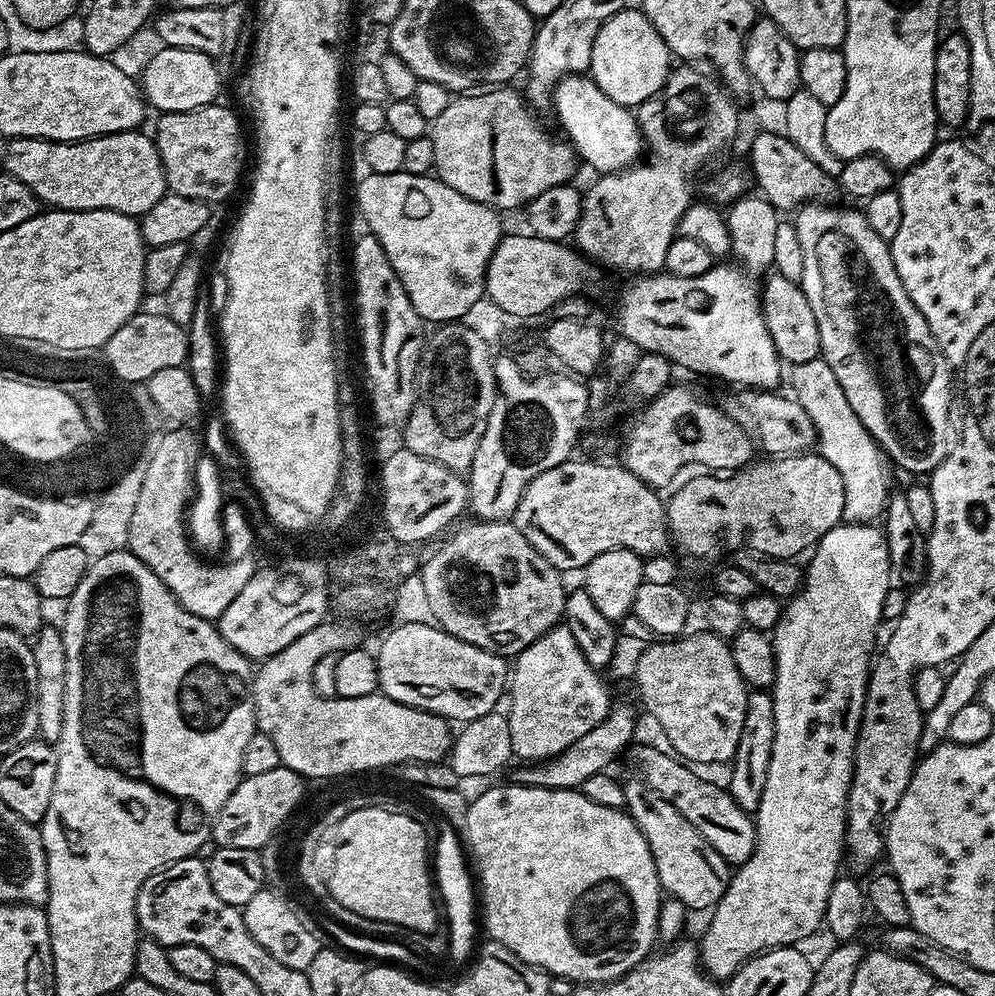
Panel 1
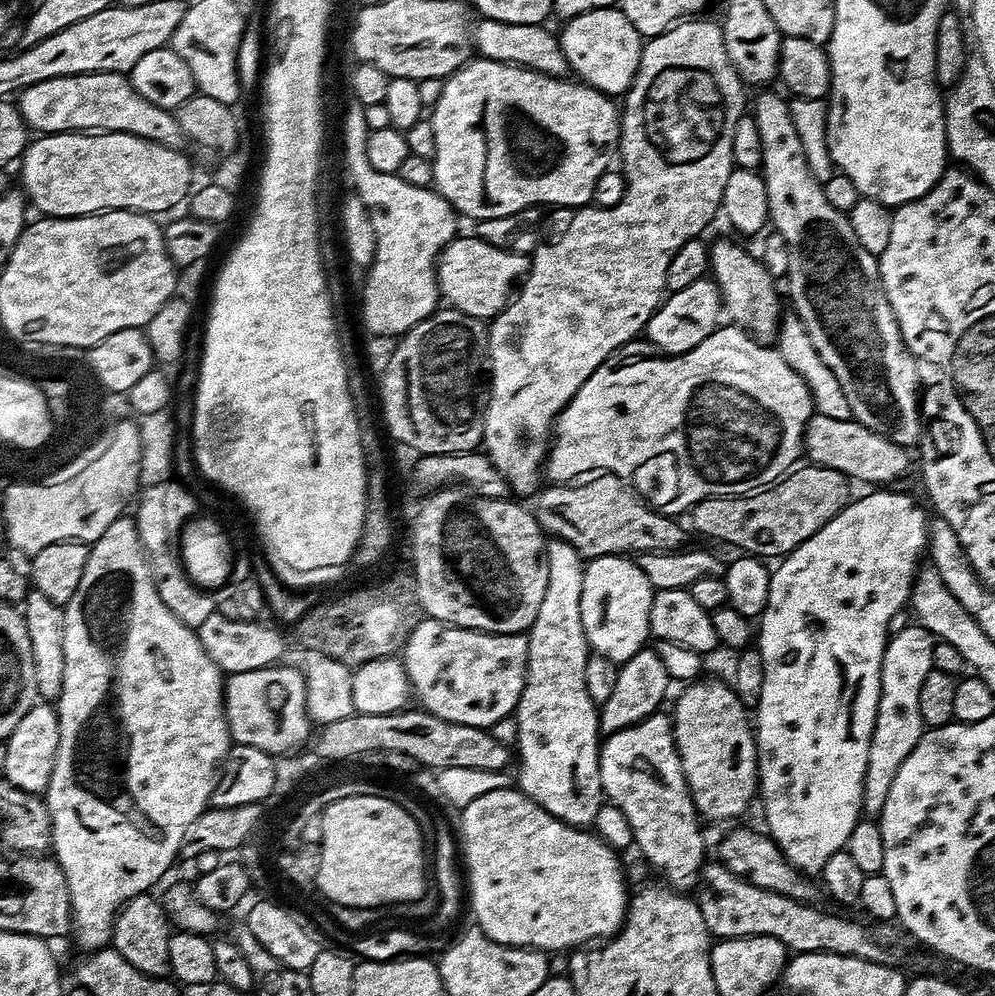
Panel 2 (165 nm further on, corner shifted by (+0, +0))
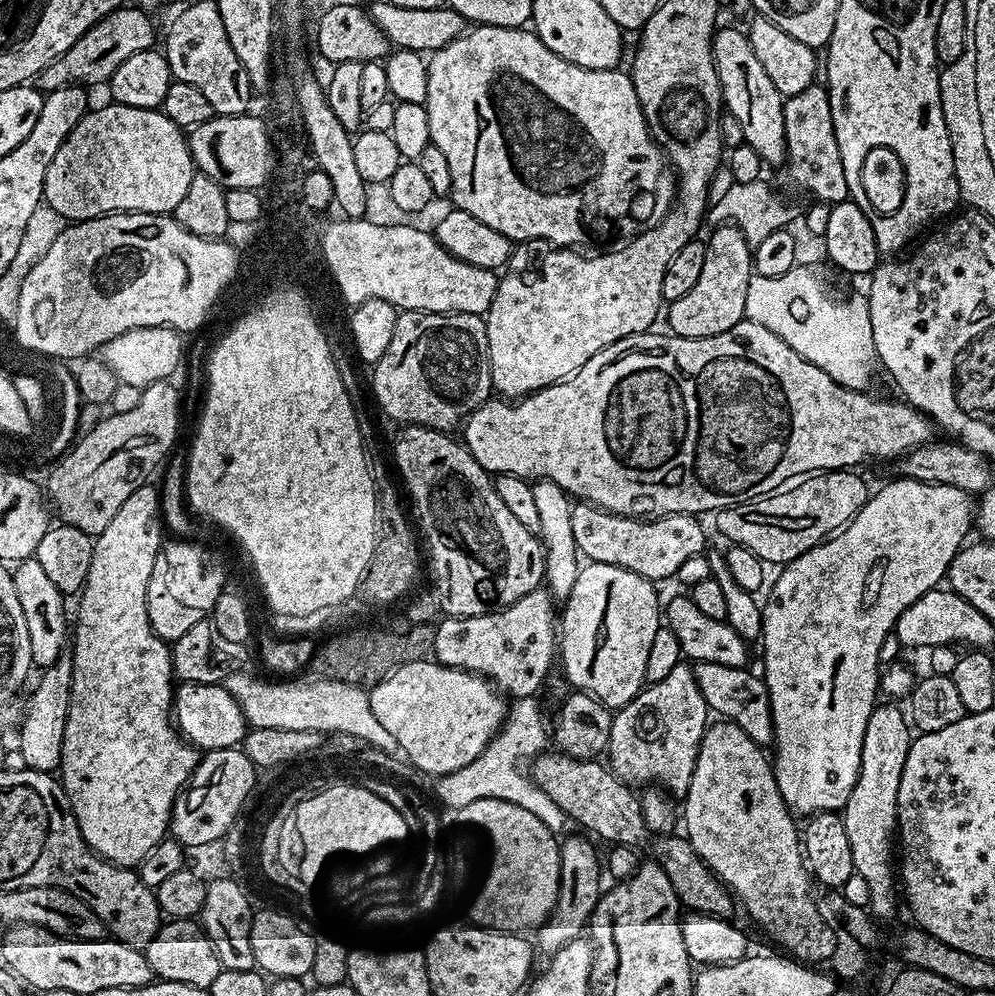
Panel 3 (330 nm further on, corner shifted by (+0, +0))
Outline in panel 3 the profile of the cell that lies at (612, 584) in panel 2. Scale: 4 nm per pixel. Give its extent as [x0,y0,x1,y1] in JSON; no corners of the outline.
[558,563,662,710]

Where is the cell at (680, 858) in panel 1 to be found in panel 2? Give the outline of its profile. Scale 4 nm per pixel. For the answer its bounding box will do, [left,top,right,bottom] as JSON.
[600,710,706,890]

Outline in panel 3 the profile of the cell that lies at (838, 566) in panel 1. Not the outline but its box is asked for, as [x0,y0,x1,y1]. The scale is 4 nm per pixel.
[762,478,974,818]

